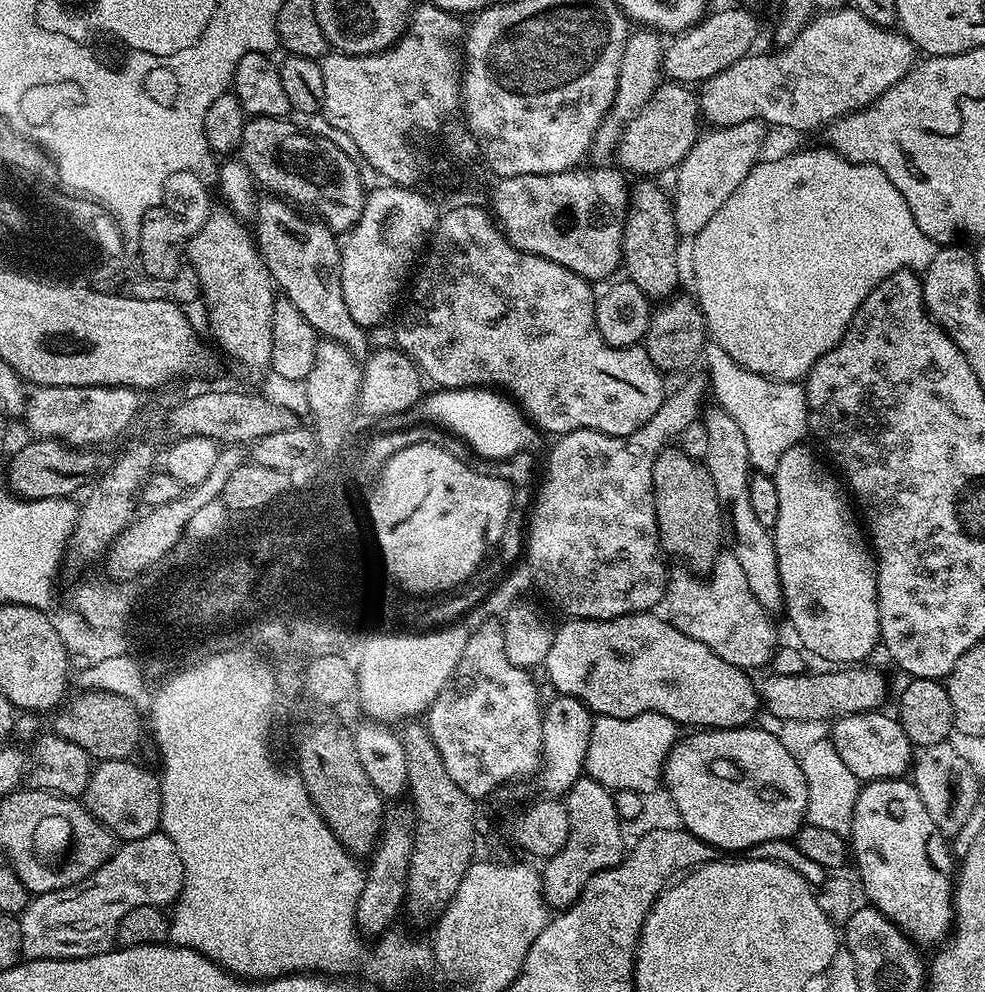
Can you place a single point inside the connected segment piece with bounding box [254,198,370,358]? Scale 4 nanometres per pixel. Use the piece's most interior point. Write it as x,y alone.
303,256

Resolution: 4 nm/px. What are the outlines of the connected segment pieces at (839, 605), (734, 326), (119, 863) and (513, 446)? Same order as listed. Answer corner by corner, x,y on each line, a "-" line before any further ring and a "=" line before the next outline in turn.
801,442
790,446
779,459
774,473
778,486
778,522
774,539
778,574
784,591
783,611
788,612
788,620
800,639
799,647
805,653
813,652
818,659
829,660
832,666
856,666
867,661
864,659
881,643
876,560
841,481
828,473
829,465
823,459
820,461
806,445
=
827,146
820,148
808,148
805,152
792,152
789,156
780,156
777,160
761,159
757,162
750,174
742,178
742,186
726,198
726,202
702,226
702,230
691,241
692,244
692,272
696,275
695,299
700,305
700,312
704,316
704,326
709,333
714,335
714,343
717,344
746,371
757,372
758,375
768,376
774,380
787,380
800,382
808,375
808,371
831,350
837,342
846,334
858,306
862,306
865,298
873,292
890,274
894,274
900,268
923,270
930,266
930,258
934,258
937,250
936,241
932,240
922,230
918,230
918,222
914,222
914,214
910,206
906,206
906,198
882,174
882,170
876,164
855,164
838,153
833,152
=
163,831
121,843
116,853
86,879
71,886
56,886
41,891
35,898
29,899
27,908
18,917
22,930
22,953
30,960
73,960
102,954
113,947
118,922
122,922
130,910
138,906
167,909
179,900
183,885
184,867
180,856
=
488,388
441,389
422,396
413,415
425,423
455,434
479,456
491,460
527,451
538,437
535,427
523,411
509,398

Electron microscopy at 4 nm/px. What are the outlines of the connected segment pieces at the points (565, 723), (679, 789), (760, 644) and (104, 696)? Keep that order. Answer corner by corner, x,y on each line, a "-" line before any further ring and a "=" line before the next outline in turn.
553,695
553,700
547,701
542,715
542,750
544,755
538,771
540,784
548,794
567,794
572,791
574,782
579,780
584,772
586,750
590,746
593,713
578,698
573,696
=
745,726
743,728
714,728
711,730
693,731
693,736
677,739
676,745
670,750
670,754
664,759
663,787
668,787
668,796
680,815
679,823
693,832
700,840
701,845
713,844
721,848
724,854
740,854
755,846
758,842
770,842
771,840
788,840
795,837
805,823
807,814
807,779
800,768
800,761
793,756
790,750
786,750
779,736
762,730
759,726
=
731,550
721,551
705,580
699,580
696,577
699,575
691,571
683,571
673,571
667,577
666,616
670,623
734,666
745,670
760,668
763,664
765,667
778,647
776,628
772,625
773,617
761,606
758,598
750,594
738,558
734,558
=
81,691
74,696
55,713
55,735
82,746
96,762
135,757
140,739
146,736
146,720
143,720
145,717
134,702
118,694
98,691

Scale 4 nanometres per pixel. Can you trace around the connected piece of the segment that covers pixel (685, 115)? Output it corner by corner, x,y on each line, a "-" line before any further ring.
675,82
661,83
637,114
624,127
624,133
620,138
620,142
614,153
615,159
620,159
619,167
625,173
633,172
636,178
656,178
659,172
671,173
679,168
680,163
686,158
686,154
690,154
690,150
694,146
694,142
701,135
702,117
700,115
700,102
697,93
693,91
689,85
677,84

